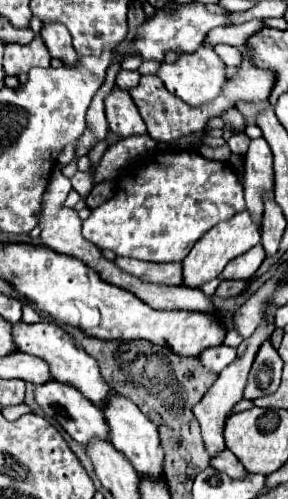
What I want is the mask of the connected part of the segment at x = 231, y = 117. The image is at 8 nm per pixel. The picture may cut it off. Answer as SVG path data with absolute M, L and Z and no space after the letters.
M233 108L229 112L223 114L223 120L225 120L225 127L223 129L223 138L227 141L233 135L232 129L245 130L245 124L243 124L243 116Z

